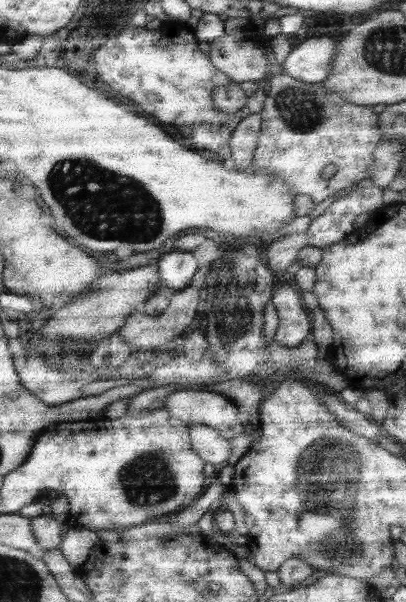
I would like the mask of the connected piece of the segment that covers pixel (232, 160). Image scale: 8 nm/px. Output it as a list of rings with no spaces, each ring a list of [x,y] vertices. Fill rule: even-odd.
[[[261,114],[247,116],[245,120],[241,120],[237,124],[237,128],[233,130],[233,134],[229,138],[231,156],[227,158],[227,164],[233,170],[241,170],[241,172],[251,170],[259,132],[261,132]]]

